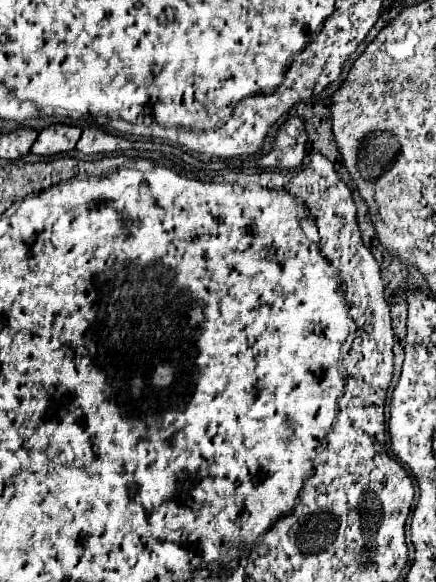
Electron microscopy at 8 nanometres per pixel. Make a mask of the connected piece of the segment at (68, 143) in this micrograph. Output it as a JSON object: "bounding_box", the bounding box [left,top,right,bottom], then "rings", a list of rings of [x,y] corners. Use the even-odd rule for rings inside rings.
{"bounding_box":[31,124,81,156],"rings":[[[51,124],[43,128],[31,146],[33,154],[39,156],[51,156],[59,152],[69,152],[75,148],[77,140],[81,136],[79,126],[69,126],[69,124]]]}

